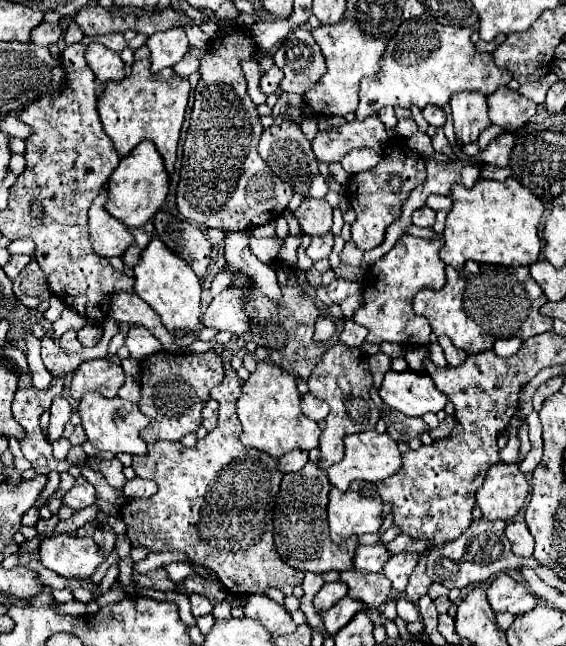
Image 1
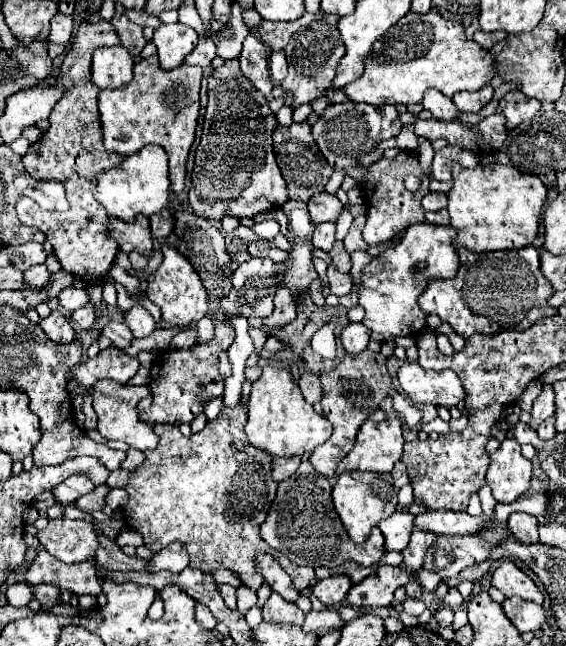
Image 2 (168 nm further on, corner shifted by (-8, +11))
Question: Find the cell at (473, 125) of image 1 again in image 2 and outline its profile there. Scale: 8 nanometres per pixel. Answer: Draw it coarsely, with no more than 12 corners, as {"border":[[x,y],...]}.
{"border":[[493,87],[459,91],[453,103],[459,111],[479,113],[493,97]]}

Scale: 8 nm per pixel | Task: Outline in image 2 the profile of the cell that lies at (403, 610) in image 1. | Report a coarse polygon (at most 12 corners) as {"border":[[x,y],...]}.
{"border":[[405,599],[403,611],[415,617],[427,607],[421,599]]}

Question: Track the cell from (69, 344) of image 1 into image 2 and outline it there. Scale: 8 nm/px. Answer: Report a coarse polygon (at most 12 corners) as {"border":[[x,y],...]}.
{"border":[[91,303],[71,315],[75,329],[91,331],[95,309]]}

